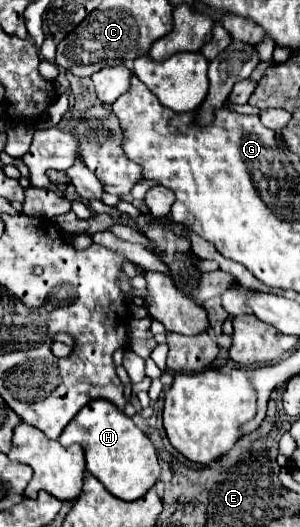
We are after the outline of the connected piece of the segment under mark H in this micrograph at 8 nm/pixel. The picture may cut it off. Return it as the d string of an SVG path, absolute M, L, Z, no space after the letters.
M98 399L84 405L76 417L66 425L60 439L62 445L78 443L86 453L88 471L116 497L124 501L134 501L142 497L160 475L158 457L152 441L134 425L130 417L126 417L120 409L116 409L110 401Z

